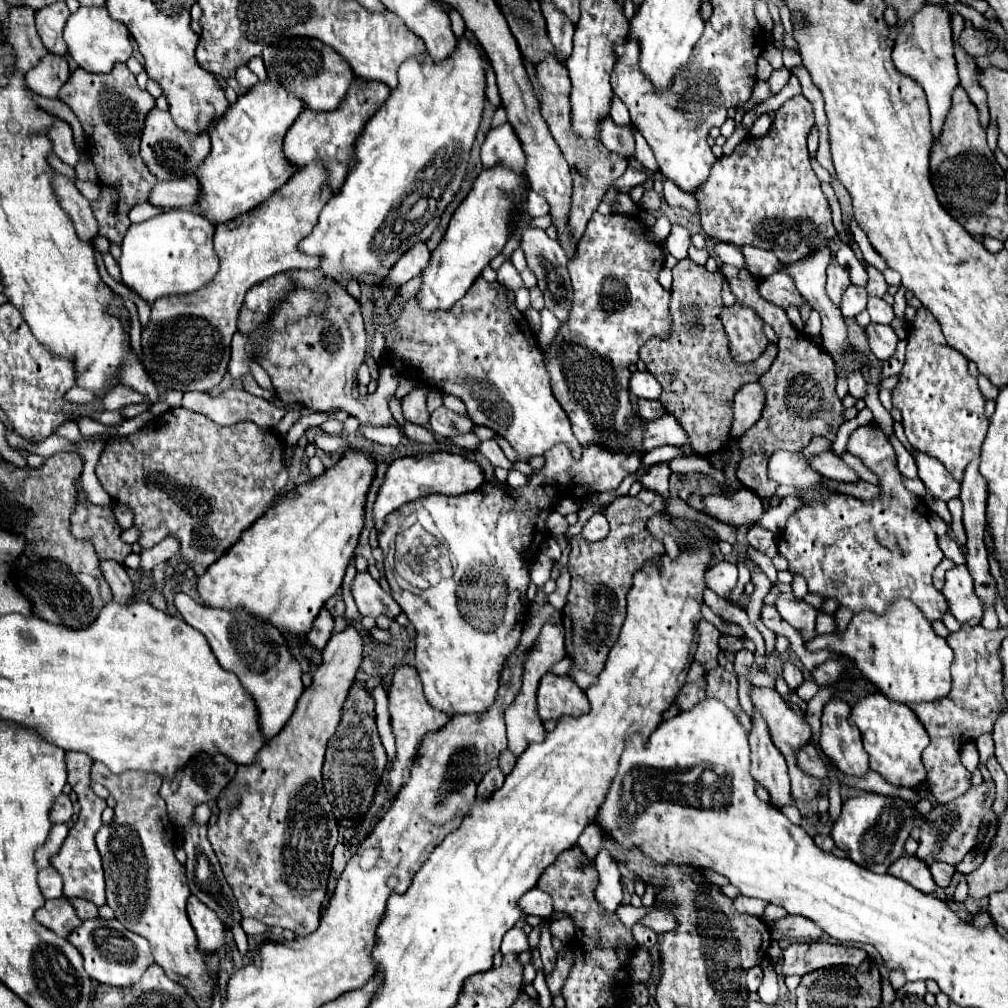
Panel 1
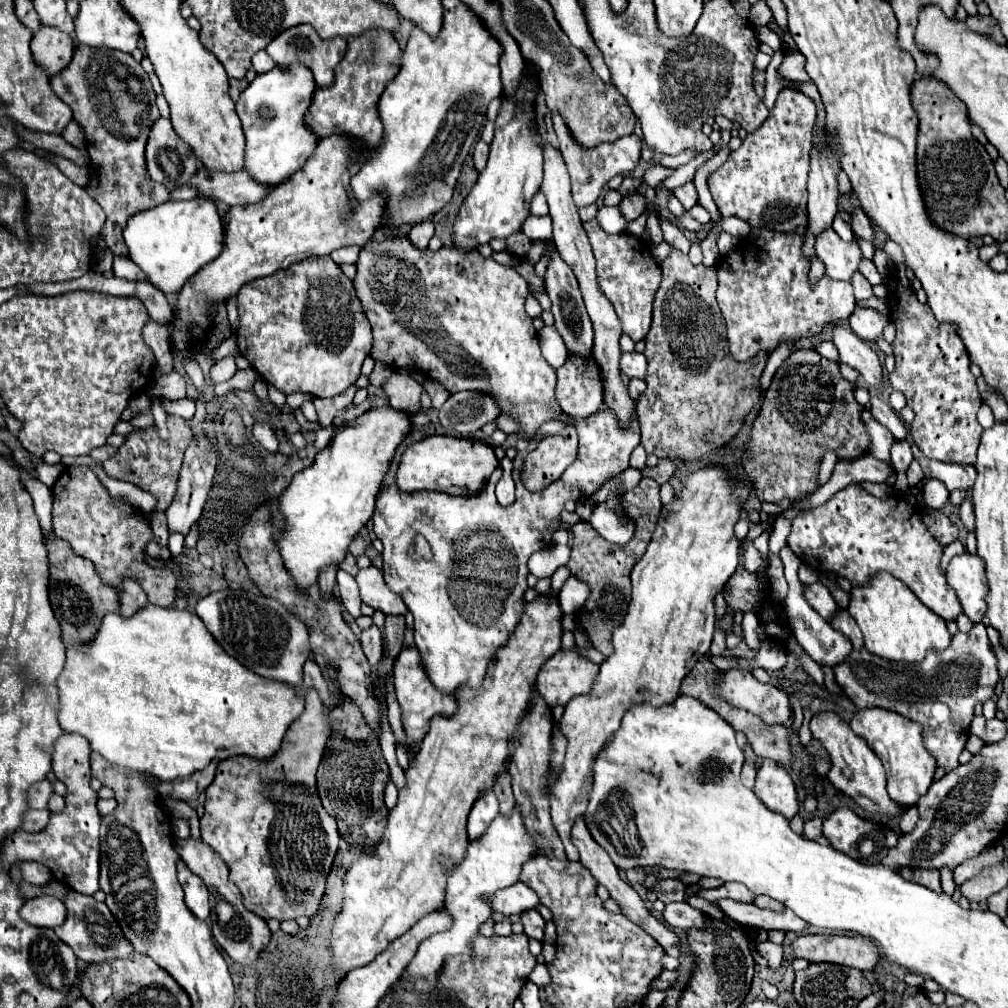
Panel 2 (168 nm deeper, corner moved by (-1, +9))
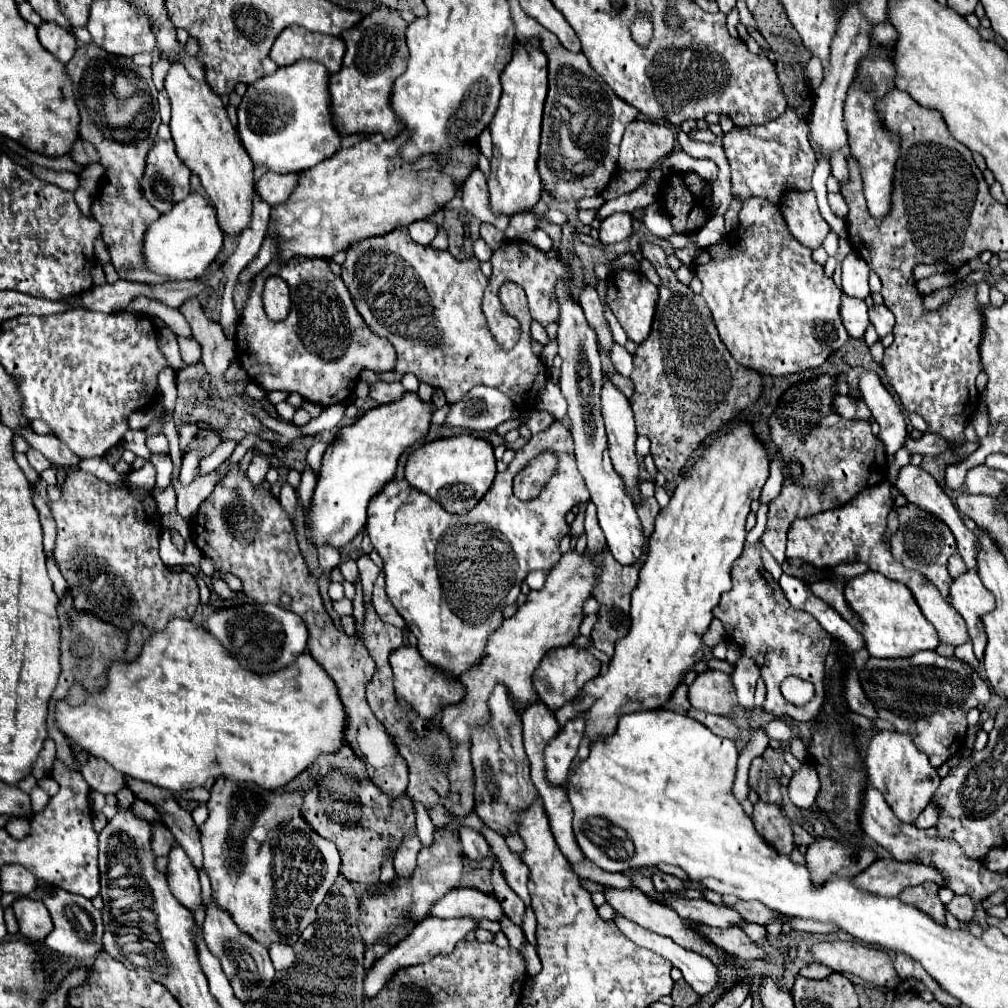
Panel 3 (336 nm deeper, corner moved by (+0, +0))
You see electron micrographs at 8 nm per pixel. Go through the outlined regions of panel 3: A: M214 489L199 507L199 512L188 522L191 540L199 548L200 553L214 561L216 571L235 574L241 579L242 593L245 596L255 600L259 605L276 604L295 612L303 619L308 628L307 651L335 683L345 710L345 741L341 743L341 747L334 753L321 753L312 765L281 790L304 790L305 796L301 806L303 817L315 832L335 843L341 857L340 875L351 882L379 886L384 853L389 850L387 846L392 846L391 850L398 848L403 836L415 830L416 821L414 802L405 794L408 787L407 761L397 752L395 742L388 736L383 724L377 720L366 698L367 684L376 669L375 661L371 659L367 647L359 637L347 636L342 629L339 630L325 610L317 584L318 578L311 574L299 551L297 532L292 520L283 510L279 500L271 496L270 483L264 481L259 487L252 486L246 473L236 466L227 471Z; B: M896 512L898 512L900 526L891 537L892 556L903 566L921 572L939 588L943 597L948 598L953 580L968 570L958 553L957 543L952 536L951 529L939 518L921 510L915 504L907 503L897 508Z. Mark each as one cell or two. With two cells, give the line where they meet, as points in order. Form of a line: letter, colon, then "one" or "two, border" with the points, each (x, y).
A: two, border (345, 740), (365, 764), (367, 774), (377, 785), (390, 795), (404, 794)
B: two, border (957, 551), (947, 560), (946, 564), (946, 570), (954, 578)

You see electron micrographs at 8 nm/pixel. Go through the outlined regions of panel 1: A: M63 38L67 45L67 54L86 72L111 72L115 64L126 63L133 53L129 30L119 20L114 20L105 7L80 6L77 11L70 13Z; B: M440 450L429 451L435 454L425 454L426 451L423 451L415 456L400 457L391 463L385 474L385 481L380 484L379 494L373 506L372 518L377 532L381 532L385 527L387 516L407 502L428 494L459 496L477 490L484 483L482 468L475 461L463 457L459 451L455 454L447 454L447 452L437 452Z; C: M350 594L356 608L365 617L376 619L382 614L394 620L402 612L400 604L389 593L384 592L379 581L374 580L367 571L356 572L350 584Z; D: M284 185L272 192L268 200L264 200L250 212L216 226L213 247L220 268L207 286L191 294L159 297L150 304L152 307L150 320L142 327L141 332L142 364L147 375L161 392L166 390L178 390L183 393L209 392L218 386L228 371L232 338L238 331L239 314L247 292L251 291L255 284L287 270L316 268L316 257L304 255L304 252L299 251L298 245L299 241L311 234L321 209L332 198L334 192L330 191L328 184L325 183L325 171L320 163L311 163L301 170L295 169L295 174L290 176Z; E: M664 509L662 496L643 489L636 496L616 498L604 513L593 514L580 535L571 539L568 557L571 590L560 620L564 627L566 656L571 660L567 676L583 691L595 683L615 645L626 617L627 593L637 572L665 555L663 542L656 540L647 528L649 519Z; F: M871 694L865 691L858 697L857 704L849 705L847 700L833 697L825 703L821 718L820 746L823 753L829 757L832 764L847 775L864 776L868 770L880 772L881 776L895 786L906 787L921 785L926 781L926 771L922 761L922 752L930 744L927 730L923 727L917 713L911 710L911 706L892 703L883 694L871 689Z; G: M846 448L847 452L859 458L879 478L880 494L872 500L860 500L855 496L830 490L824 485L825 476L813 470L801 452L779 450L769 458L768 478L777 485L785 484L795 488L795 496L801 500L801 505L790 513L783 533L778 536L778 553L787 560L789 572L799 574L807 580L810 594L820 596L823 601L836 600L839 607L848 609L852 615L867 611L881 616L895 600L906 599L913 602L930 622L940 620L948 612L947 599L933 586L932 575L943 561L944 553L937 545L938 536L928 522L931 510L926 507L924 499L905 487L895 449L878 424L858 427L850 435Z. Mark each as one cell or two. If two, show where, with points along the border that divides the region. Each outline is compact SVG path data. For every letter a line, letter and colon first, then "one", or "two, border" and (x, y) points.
A: one
B: one
C: one
D: one
E: two, border (604, 513), (603, 515), (608, 522), (609, 528), (602, 539), (589, 541), (579, 535)
F: two, border (852, 709), (848, 720), (860, 732), (870, 768)
G: one

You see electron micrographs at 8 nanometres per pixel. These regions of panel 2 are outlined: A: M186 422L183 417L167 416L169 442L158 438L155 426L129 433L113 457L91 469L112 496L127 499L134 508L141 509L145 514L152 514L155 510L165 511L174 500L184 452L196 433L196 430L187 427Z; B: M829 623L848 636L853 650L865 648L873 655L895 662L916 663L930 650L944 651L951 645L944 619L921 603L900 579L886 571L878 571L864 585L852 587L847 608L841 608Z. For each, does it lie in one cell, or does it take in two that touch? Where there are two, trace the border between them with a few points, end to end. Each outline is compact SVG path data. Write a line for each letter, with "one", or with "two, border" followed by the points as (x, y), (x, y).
A: two, border (101, 465), (110, 476), (128, 480), (147, 490), (156, 499), (155, 509)
B: two, border (847, 608), (847, 612), (859, 628), (863, 647)

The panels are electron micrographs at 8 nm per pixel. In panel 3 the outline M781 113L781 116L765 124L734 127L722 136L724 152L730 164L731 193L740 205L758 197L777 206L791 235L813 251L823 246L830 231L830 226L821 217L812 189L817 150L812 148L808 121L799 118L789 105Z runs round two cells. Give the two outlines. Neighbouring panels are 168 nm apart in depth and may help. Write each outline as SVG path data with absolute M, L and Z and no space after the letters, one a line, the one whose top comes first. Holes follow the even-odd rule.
M787 105L782 115L761 125L734 127L722 136L725 155L731 171L731 193L740 205L751 198L763 198L781 209L783 195L789 191L812 190L817 165L817 150L812 148L808 121L799 118Z
M813 189L807 192L786 192L780 206L791 235L800 244L811 251L823 246L830 226L821 217Z

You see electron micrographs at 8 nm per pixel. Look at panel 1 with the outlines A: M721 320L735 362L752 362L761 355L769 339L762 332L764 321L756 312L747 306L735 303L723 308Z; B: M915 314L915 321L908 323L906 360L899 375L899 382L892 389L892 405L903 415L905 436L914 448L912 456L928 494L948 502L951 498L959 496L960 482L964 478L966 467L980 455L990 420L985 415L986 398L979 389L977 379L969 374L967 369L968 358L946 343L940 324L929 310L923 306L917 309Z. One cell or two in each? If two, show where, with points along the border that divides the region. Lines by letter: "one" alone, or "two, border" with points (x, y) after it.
A: one
B: two, border (914, 450), (922, 450), (938, 459), (950, 475), (959, 483)

